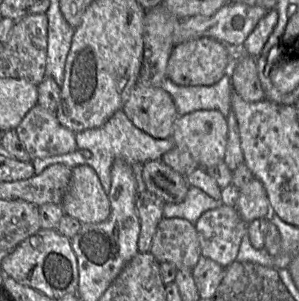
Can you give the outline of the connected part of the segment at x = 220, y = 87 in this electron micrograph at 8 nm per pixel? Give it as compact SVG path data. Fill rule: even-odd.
M228 75L213 85L198 87L179 86L166 79L161 89L173 99L179 117L200 110L216 110L225 118L229 115L232 84Z

